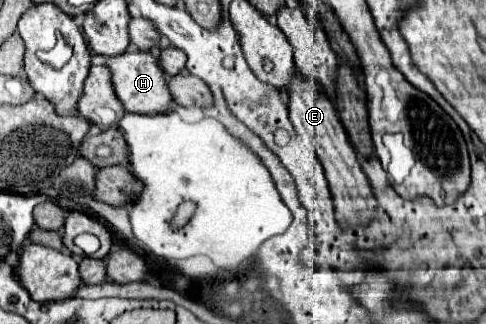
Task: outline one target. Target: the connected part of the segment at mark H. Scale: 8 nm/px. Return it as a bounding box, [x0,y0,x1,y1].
[107,51,173,115]

